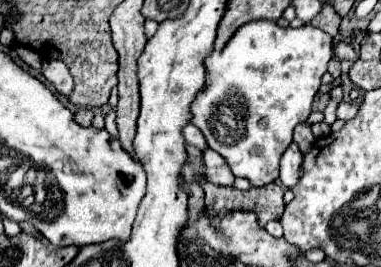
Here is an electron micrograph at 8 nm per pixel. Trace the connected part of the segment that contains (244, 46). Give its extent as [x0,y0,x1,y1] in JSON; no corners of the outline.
[193,21,333,187]

